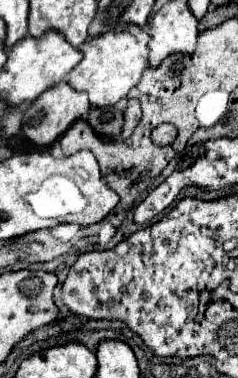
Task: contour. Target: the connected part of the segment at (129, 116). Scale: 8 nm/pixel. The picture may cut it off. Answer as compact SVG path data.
M128 98L128 106L124 110L124 128L122 128L122 134L120 134L122 140L126 140L134 132L134 128L140 122L140 114L142 114L140 102L136 98Z

